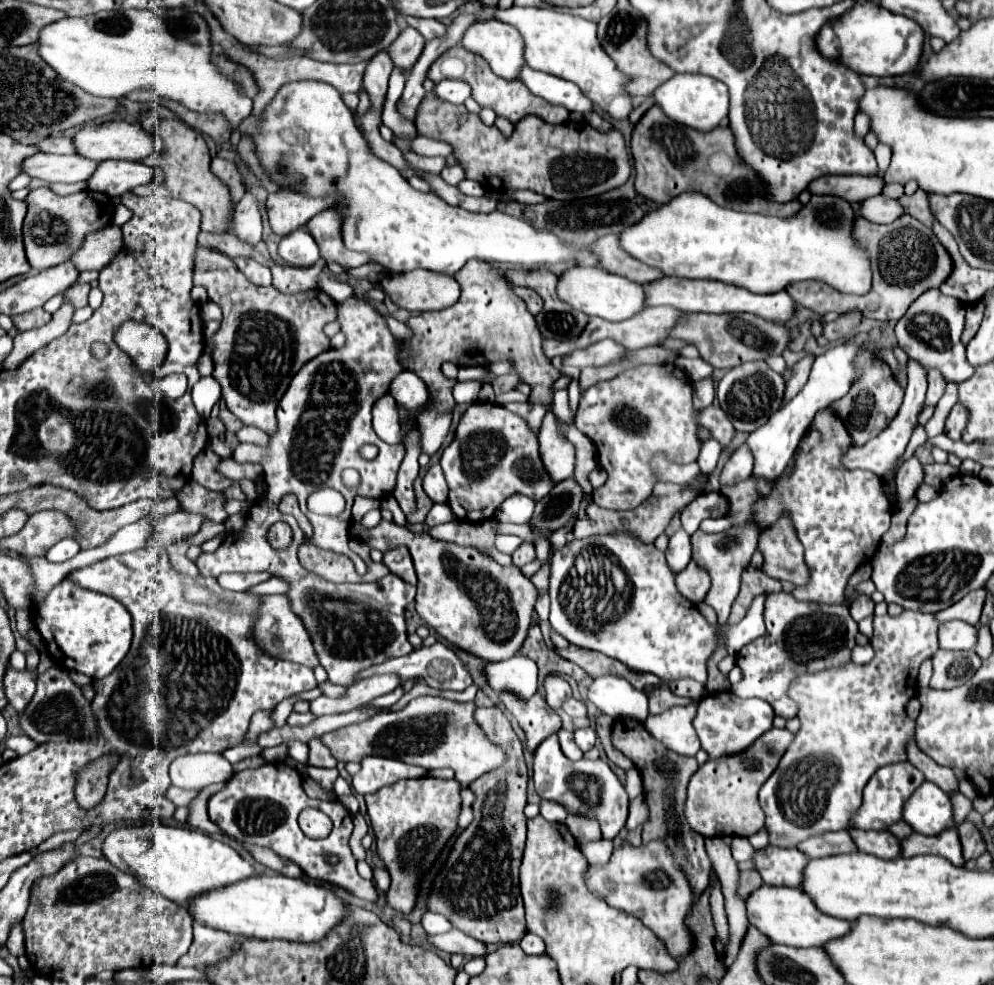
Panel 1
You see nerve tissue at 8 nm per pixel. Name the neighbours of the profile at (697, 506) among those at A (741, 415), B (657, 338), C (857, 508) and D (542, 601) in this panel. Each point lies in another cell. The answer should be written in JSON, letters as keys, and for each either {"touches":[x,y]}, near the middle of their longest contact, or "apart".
{"A":"apart","B":"apart","C":{"touches":[721,516]},"D":"apart"}

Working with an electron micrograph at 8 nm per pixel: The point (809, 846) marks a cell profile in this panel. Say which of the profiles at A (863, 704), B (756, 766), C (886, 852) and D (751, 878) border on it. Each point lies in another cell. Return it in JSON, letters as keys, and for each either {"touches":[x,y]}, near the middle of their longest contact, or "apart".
{"A":{"touches":[820,835]},"B":"apart","C":{"touches":[852,839]},"D":"apart"}

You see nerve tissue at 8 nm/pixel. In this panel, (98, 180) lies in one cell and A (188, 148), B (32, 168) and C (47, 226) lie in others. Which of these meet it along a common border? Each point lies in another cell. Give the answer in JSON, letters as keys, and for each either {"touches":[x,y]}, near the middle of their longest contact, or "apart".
{"A":{"touches":[154,180]},"B":{"touches":[94,172]},"C":{"touches":[105,194]}}

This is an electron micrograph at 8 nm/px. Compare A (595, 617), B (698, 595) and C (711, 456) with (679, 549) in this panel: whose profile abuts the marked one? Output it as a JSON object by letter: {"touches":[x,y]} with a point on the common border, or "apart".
{"A":{"touches":[668,564]},"B":{"touches":[684,567]},"C":"apart"}

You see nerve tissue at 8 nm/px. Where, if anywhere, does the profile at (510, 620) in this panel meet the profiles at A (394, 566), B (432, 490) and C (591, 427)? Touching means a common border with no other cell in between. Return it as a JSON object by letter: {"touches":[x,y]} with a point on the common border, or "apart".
{"A":{"touches":[411,559]},"B":"apart","C":"apart"}

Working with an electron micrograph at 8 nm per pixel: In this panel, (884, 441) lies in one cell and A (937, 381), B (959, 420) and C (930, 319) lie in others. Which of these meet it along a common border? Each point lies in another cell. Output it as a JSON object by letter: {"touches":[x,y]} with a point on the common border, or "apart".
{"A":{"touches":[927,389]},"B":"apart","C":{"touches":[919,363]}}

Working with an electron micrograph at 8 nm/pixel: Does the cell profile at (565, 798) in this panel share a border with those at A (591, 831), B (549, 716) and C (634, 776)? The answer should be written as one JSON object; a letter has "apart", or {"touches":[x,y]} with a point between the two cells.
{"A":{"touches":[590,819]},"B":{"touches":[543,740]},"C":{"touches":[626,792]}}

